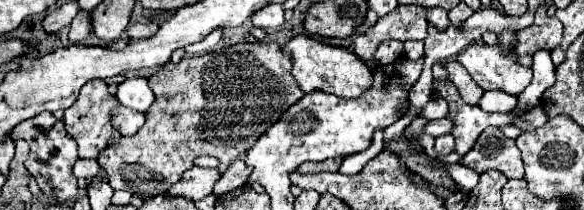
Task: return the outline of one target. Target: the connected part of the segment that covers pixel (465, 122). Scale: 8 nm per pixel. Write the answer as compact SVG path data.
M441 81L433 83L433 93L447 99L449 106L447 117L453 119L453 123L455 123L455 129L451 133L453 133L453 137L457 141L455 153L459 153L459 155L465 155L475 145L475 139L481 135L481 131L485 127L489 127L489 125L503 127L503 125L509 125L515 119L521 119L523 115L527 115L527 111L485 113L479 105L463 103L463 99L461 99L459 91L455 89L455 85L445 85Z

